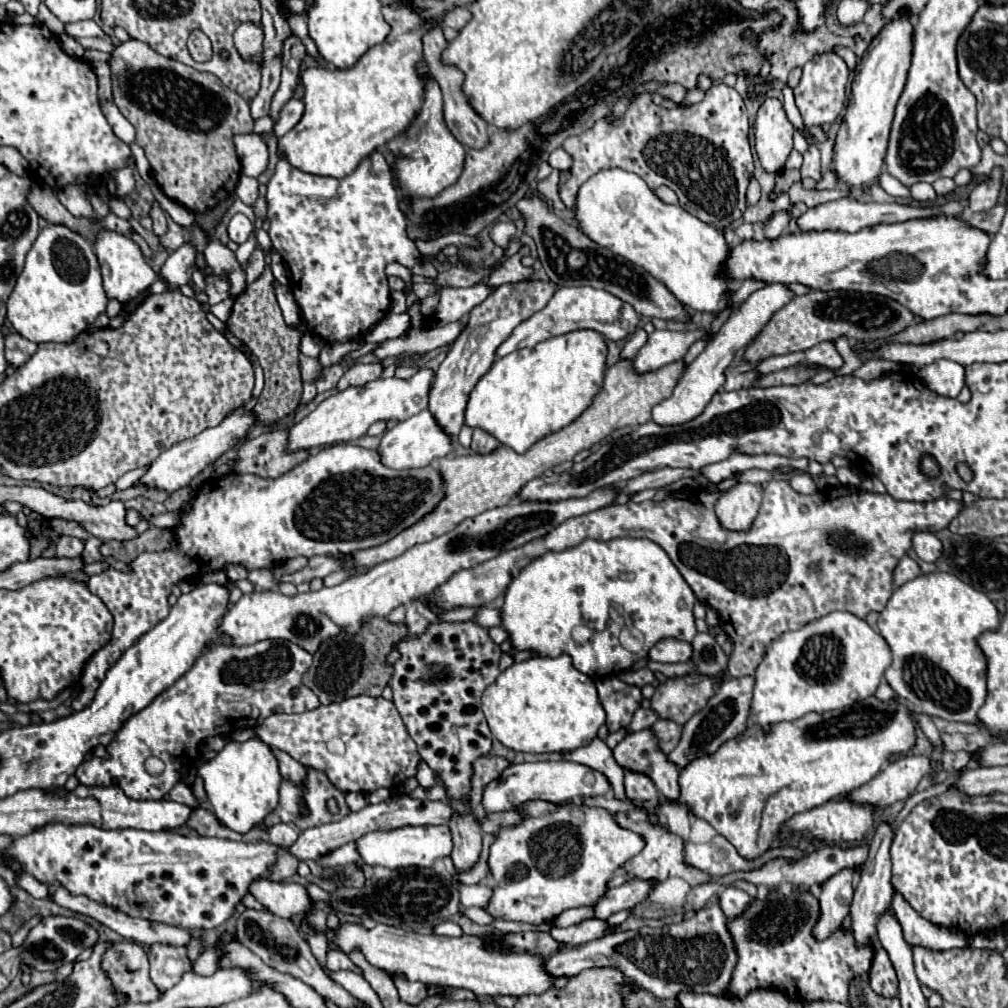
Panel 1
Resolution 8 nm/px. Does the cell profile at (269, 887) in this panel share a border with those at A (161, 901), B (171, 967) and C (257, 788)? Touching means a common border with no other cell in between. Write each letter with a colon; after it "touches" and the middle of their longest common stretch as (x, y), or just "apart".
A: touches (255, 880)
B: apart
C: apart

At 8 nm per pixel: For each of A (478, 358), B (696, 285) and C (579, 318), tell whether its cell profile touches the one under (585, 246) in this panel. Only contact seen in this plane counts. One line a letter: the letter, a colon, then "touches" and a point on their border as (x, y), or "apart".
A: touches (554, 283)
B: touches (630, 261)
C: touches (606, 291)

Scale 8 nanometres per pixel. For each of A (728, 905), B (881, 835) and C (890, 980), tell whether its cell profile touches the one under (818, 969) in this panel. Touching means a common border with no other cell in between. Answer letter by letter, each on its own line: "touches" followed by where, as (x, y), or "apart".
A: touches (743, 911)
B: touches (855, 939)
C: touches (871, 961)

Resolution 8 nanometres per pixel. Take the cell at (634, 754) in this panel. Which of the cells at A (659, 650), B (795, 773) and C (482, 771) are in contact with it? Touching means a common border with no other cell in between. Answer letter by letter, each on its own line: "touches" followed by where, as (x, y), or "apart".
A: apart
B: touches (678, 790)
C: apart

